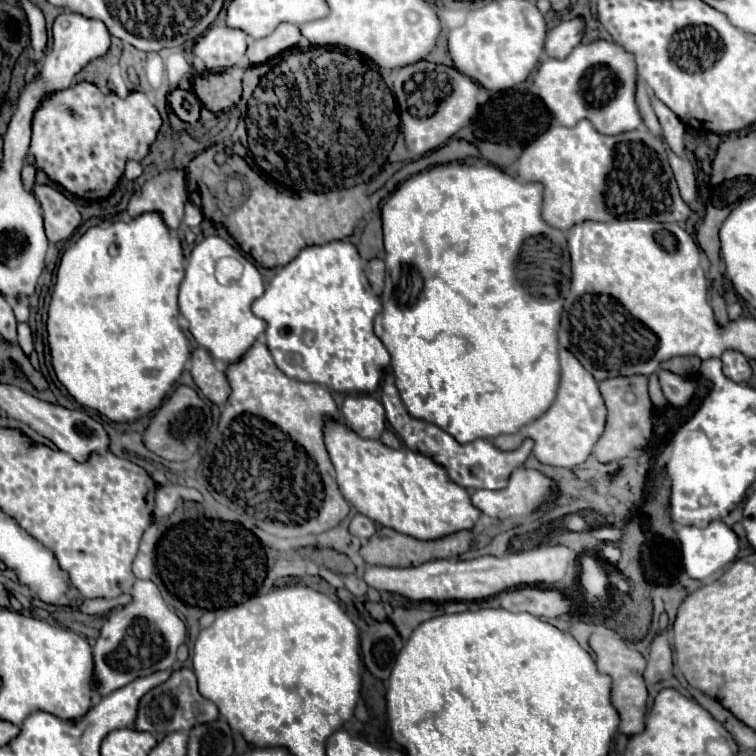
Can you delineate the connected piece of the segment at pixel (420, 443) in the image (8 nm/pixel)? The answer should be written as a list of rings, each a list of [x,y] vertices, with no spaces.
[[[390,373],[386,375],[386,379],[382,383],[382,405],[386,409],[388,423],[402,437],[402,441],[406,443],[408,449],[430,457],[434,463],[438,463],[440,467],[446,469],[446,473],[450,475],[452,481],[456,481],[458,485],[462,485],[470,491],[476,491],[476,489],[504,489],[508,485],[508,479],[510,479],[512,471],[516,467],[524,465],[528,455],[532,453],[532,445],[534,445],[532,439],[524,439],[524,443],[514,451],[500,451],[488,439],[476,439],[476,441],[466,443],[466,445],[456,443],[456,439],[452,439],[452,435],[442,431],[440,427],[408,415],[402,399],[398,395],[398,389],[394,387],[394,377]]]

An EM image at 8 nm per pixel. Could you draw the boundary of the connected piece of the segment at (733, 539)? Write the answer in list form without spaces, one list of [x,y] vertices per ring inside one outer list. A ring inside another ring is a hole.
[[[712,521],[708,527],[694,527],[694,525],[682,527],[678,531],[678,539],[682,545],[684,569],[686,569],[688,577],[692,577],[692,579],[706,579],[712,573],[726,567],[728,563],[734,561],[734,557],[738,555],[738,547],[740,547],[736,533],[722,521]]]

